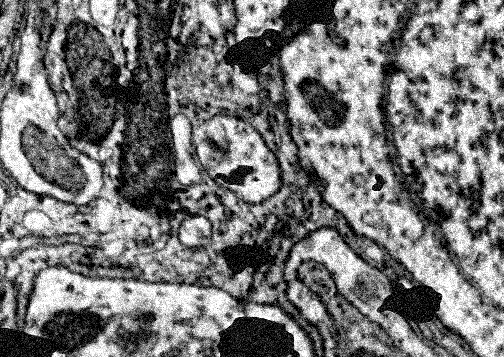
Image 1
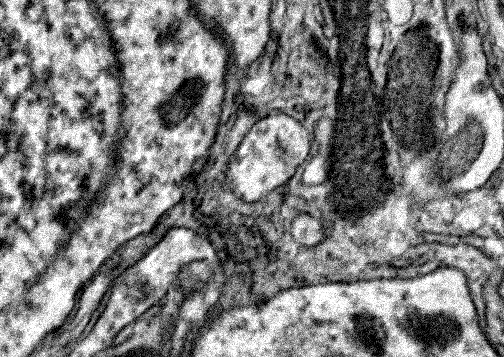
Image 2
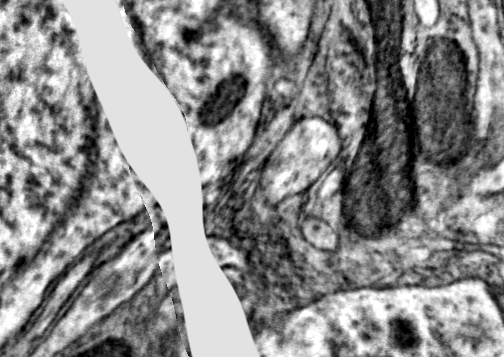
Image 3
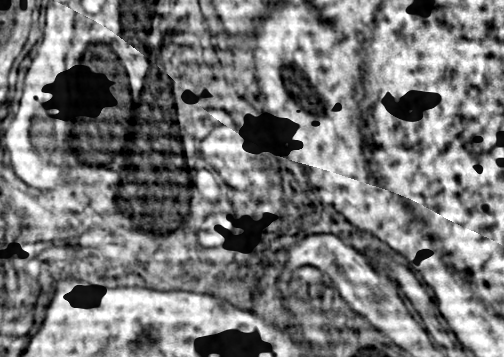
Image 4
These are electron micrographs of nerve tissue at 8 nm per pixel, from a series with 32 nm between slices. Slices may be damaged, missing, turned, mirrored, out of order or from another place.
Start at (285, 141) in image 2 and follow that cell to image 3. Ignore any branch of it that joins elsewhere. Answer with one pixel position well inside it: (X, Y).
(308, 149)

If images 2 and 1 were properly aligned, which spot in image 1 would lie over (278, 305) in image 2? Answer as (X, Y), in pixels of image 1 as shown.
(225, 305)

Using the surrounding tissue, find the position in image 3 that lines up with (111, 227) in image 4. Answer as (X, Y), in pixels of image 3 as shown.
(420, 231)

